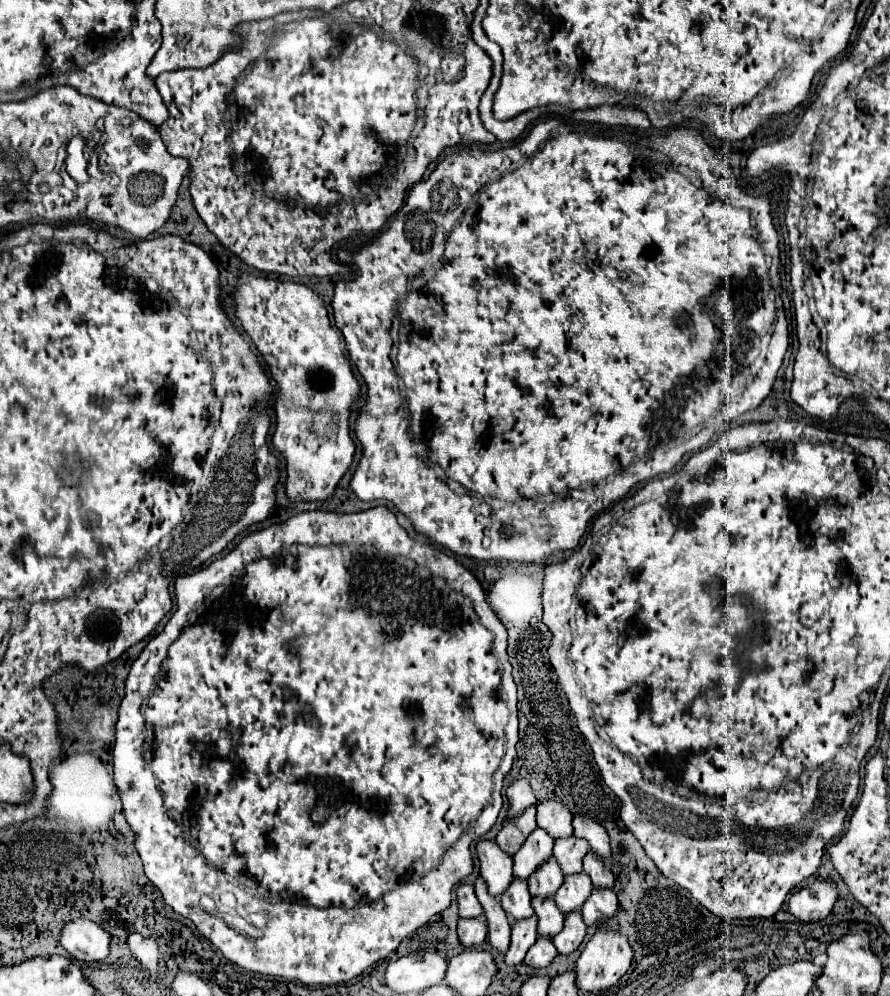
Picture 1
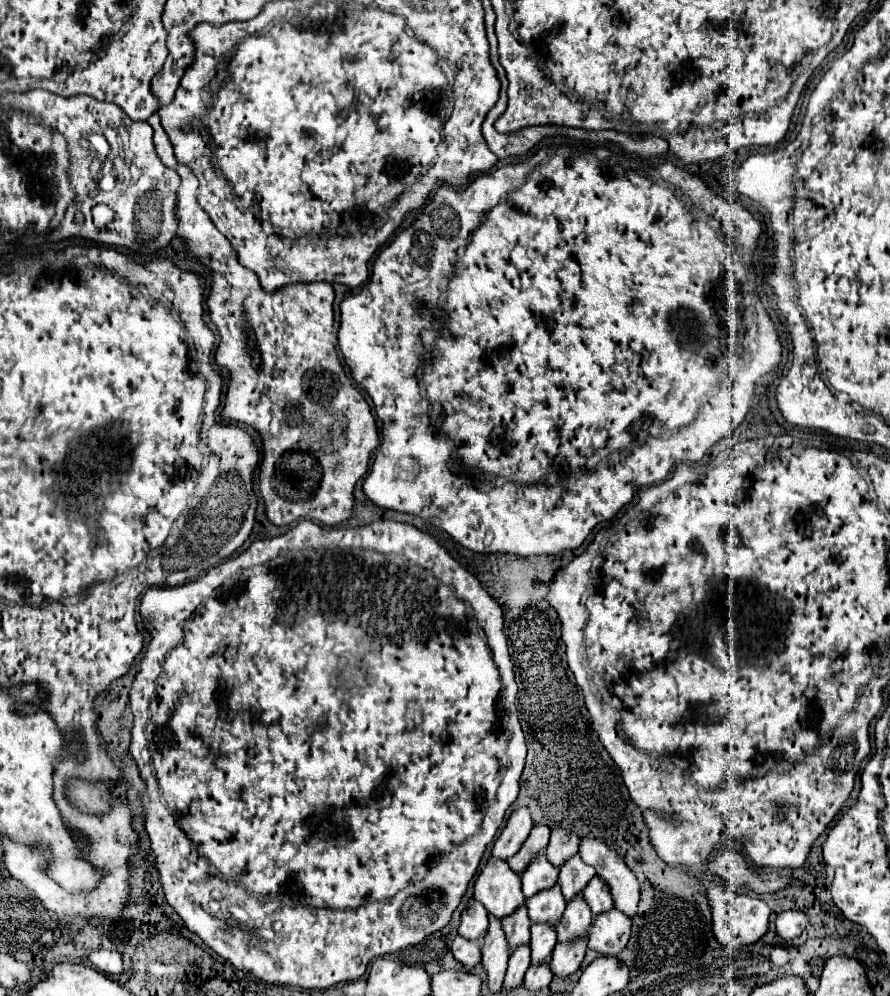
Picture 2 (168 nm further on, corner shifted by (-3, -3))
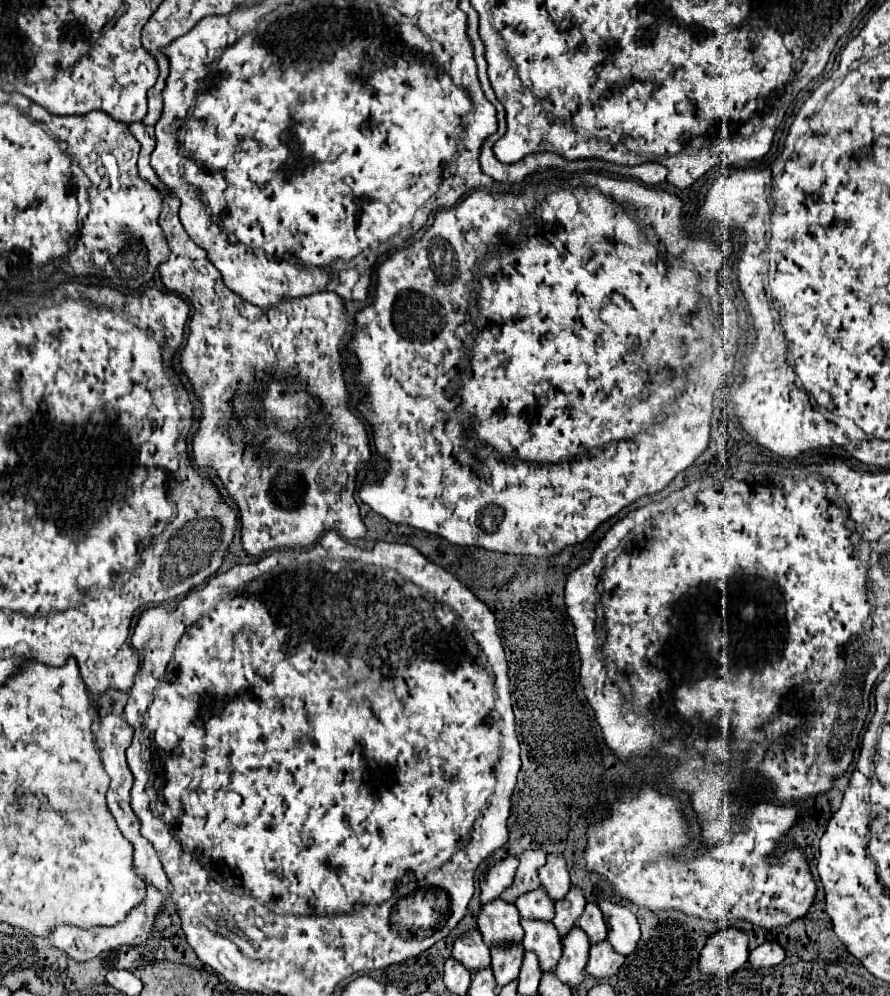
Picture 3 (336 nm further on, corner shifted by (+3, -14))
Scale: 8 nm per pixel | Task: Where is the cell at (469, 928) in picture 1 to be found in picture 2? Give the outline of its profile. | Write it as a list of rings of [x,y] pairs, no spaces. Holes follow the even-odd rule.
[[[456,937],[450,949],[452,949],[456,961],[462,963],[466,969],[472,969],[472,967],[476,967],[480,963],[482,953],[480,953],[480,943],[478,941]]]

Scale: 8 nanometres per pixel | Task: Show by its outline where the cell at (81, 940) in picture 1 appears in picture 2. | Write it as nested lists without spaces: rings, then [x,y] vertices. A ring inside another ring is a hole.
[[[94,951],[90,953],[90,963],[94,969],[98,971],[106,971],[108,975],[120,975],[124,973],[124,967],[122,967],[122,959],[120,959],[120,953],[118,951]]]

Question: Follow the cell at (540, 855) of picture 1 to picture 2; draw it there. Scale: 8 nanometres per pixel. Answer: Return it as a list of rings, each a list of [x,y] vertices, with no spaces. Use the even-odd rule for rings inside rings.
[[[542,853],[536,861],[532,861],[532,865],[528,865],[528,869],[522,873],[522,891],[524,897],[532,897],[544,889],[554,887],[558,881],[558,869],[548,863],[546,855]]]

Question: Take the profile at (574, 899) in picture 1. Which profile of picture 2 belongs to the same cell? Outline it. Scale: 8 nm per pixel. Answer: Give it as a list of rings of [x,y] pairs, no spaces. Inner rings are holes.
[[[576,895],[576,899],[572,899],[572,903],[566,905],[562,921],[556,927],[558,943],[570,943],[570,941],[588,937],[588,929],[592,925],[592,919],[594,919],[592,911],[590,911],[590,907],[586,907],[584,897]]]

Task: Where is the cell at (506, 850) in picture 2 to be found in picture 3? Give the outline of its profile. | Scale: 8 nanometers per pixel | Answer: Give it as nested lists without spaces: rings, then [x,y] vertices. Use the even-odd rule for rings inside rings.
[[[510,856],[510,858],[502,858],[494,864],[488,866],[486,874],[480,876],[480,902],[486,904],[492,898],[498,898],[514,880],[518,868],[518,858]]]

